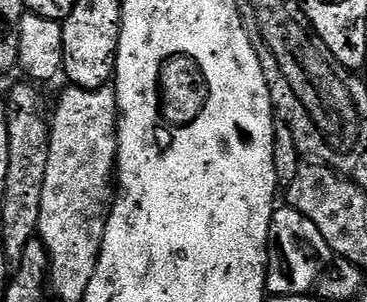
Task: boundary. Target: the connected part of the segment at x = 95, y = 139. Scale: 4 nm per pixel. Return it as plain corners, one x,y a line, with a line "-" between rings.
67,85
58,98
58,111
50,122
50,147
48,168
44,172
44,188
40,196
40,220
37,237
45,244
55,267
70,266
70,278
78,284
85,283
88,266
82,263
81,250
97,256
102,250
106,231
106,217
116,193
116,167
118,165
118,95
113,89
85,90

